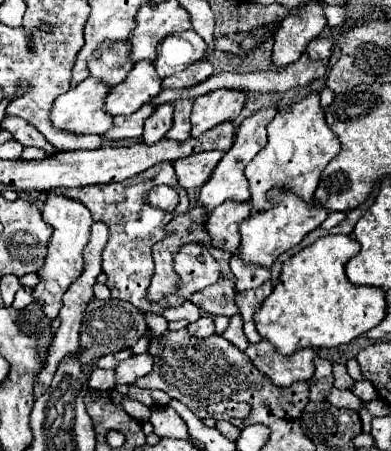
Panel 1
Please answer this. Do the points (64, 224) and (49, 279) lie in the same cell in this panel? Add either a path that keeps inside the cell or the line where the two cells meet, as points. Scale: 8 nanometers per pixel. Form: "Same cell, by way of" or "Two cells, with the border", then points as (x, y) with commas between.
Same cell, by way of (58, 265)

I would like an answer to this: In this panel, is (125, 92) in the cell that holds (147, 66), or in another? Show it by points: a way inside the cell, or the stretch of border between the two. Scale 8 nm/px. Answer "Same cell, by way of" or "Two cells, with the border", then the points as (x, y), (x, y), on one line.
Same cell, by way of (141, 83)

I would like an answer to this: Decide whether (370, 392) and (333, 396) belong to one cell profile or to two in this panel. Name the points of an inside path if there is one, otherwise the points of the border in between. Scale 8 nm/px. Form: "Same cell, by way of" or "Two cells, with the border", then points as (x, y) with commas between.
Two cells, with the border (351, 390), (352, 393), (354, 393), (354, 395), (357, 395), (364, 403)

